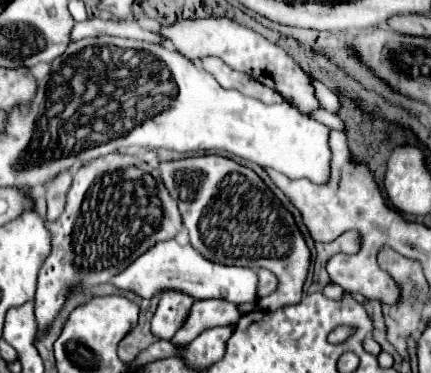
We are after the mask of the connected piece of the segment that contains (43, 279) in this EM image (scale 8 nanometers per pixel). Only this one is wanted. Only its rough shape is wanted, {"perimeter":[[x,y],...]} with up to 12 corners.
{"perimeter":[[122,153],[74,173],[38,273],[44,331],[70,285],[106,283],[182,229],[158,171]]}

